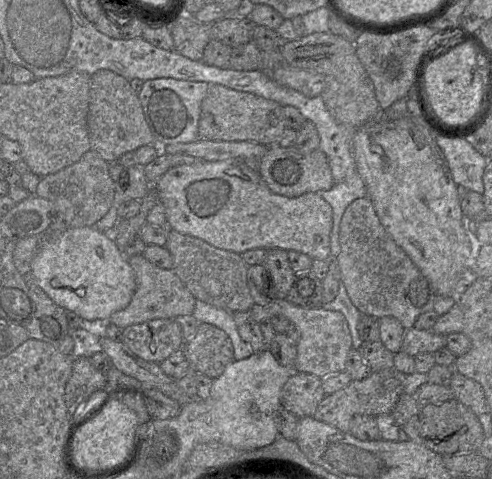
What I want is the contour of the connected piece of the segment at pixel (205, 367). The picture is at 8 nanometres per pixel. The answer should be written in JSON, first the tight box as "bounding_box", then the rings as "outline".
{"bounding_box":[183,323,234,379],"outline":[[[199,323],[194,335],[183,347],[192,373],[217,379],[234,361],[234,349],[225,331],[209,323]]]}

